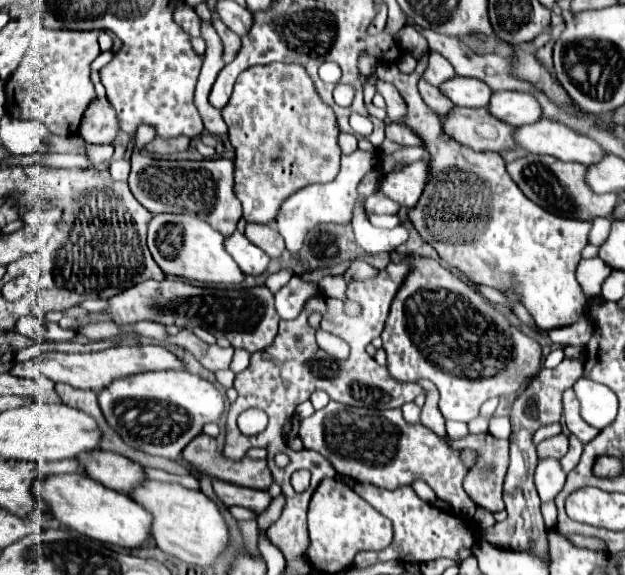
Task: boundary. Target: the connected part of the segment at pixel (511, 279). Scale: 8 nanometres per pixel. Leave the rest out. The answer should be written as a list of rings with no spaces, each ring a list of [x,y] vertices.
[[[429,51],[417,61],[414,73],[400,73],[394,63],[376,65],[376,75],[382,81],[390,81],[402,93],[408,105],[408,117],[404,117],[404,125],[412,125],[424,141],[428,141],[430,153],[430,181],[420,197],[420,203],[410,209],[410,221],[416,231],[428,241],[440,257],[452,267],[460,269],[472,283],[488,285],[498,291],[514,293],[520,303],[528,309],[538,329],[554,329],[570,325],[584,317],[584,305],[588,305],[580,283],[576,281],[576,267],[580,263],[580,251],[588,243],[588,231],[592,227],[590,221],[572,221],[566,217],[556,217],[536,203],[532,203],[512,181],[506,171],[506,163],[500,153],[476,153],[452,137],[448,137],[440,125],[440,117],[422,101],[418,93],[418,81],[424,73],[429,59]]]

